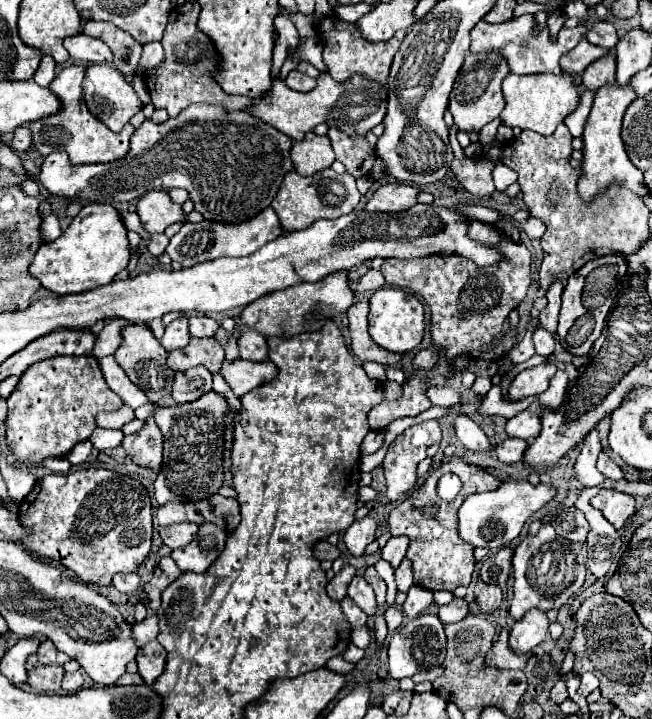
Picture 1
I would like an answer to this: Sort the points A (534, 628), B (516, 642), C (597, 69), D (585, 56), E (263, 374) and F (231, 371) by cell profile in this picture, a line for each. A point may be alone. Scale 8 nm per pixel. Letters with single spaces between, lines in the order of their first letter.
A B
C
D
E F

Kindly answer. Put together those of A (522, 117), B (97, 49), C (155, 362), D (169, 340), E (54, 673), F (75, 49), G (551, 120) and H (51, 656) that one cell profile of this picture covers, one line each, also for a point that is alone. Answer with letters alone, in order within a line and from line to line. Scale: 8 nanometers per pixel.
A G
B F
C
D
E
H

